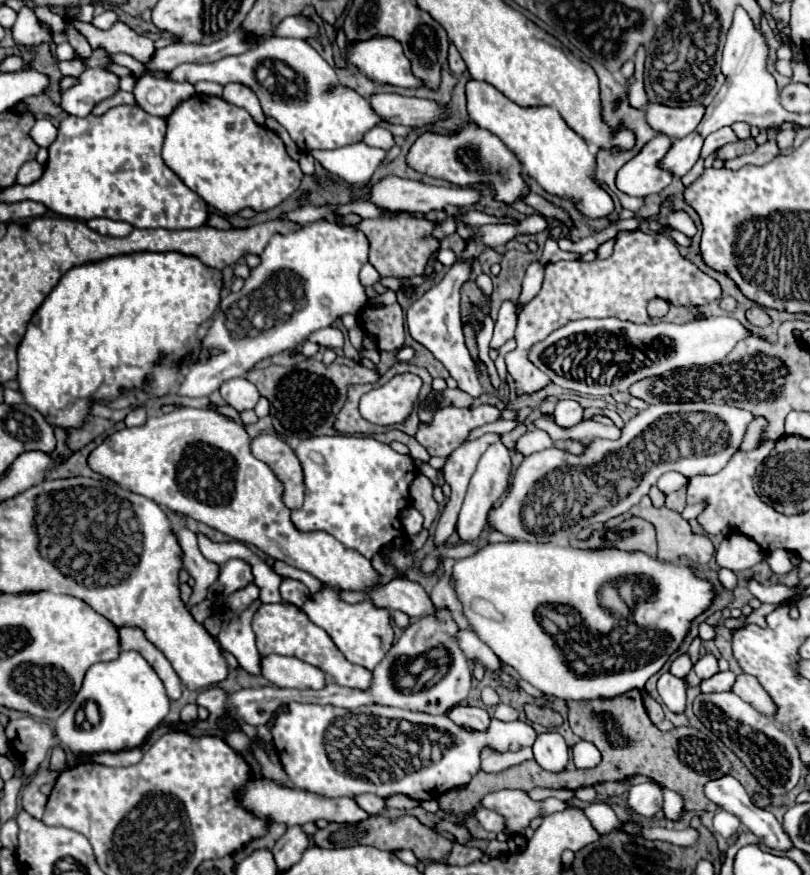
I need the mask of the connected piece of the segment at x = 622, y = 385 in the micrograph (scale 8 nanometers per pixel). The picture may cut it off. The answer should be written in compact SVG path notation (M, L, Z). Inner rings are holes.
M704 318L704 320L692 320L686 324L634 324L634 322L612 322L612 330L616 334L622 334L632 342L632 346L656 346L660 348L660 358L652 362L652 366L640 366L638 370L626 372L620 382L616 384L616 390L628 390L630 384L648 378L648 376L660 376L674 368L688 368L688 366L710 366L716 362L722 362L730 350L736 346L738 340L750 336L750 332L734 318Z

